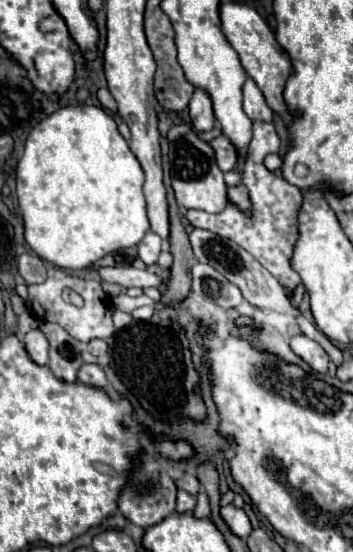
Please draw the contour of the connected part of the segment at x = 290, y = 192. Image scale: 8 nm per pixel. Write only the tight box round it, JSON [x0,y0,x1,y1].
[187,121,303,291]

